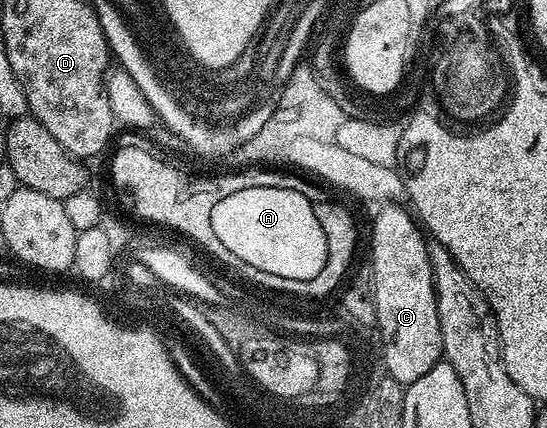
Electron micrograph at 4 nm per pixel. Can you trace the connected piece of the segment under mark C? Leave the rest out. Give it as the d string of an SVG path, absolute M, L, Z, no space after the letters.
M387 203L382 206L383 209L375 217L375 222L371 225L371 263L369 262L369 270L372 273L372 283L375 285L376 299L376 319L383 326L381 330L383 344L383 361L387 373L397 379L397 383L401 383L405 387L411 385L417 379L421 379L421 375L425 375L425 371L429 371L429 367L433 367L443 357L443 344L441 343L441 323L437 319L437 299L435 298L435 284L433 283L433 271L431 270L431 260L427 254L429 244L428 238L425 236L424 230L421 228L420 222L406 208L402 209L402 204Z

